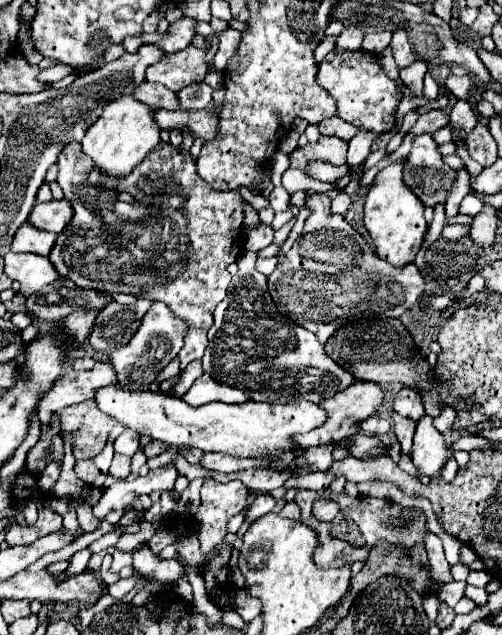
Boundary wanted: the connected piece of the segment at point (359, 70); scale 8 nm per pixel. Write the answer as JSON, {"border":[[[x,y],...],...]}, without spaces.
{"border":[[[344,50],[344,52],[328,52],[320,62],[318,84],[336,100],[336,116],[344,122],[370,132],[386,132],[394,124],[394,112],[398,108],[398,88],[396,82],[390,80],[380,64],[378,56],[366,50]]]}

